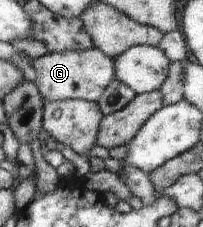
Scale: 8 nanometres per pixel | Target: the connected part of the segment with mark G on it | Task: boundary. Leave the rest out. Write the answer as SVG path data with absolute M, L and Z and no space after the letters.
M96 47L88 50L69 50L69 52L49 52L33 60L37 72L37 84L43 97L49 101L82 99L98 103L103 90L115 79L115 60Z

